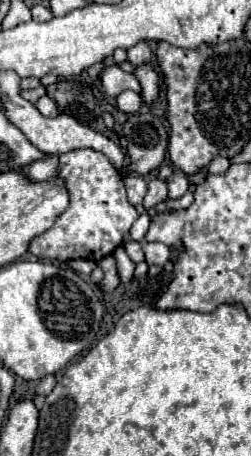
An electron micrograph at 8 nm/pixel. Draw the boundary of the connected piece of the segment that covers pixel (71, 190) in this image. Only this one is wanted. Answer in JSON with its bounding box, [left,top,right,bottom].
[28,149,138,261]

